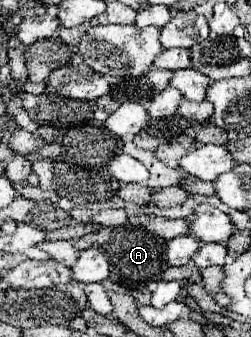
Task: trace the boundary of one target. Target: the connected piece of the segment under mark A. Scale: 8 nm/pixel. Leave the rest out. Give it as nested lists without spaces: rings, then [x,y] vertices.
[[[125,223],[121,227],[103,227],[95,235],[87,235],[85,241],[101,249],[111,259],[111,275],[103,281],[103,287],[113,293],[129,293],[133,295],[139,305],[149,305],[151,291],[149,283],[161,277],[161,273],[169,267],[165,259],[165,239],[151,235],[145,227],[135,227],[131,223]]]

